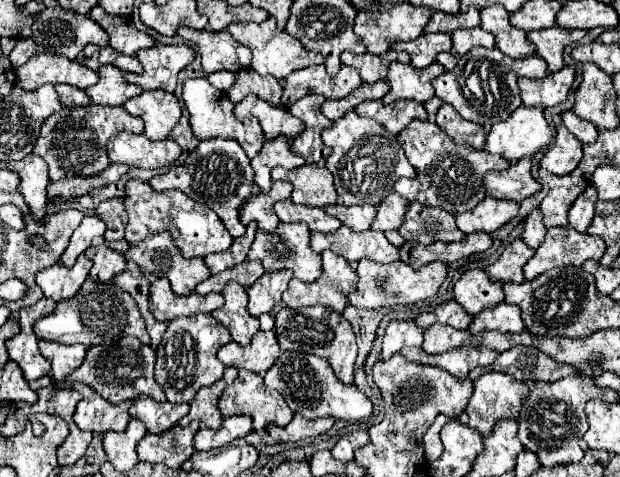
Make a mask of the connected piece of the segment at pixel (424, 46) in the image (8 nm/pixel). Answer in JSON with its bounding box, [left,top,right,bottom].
[392,33,452,69]

